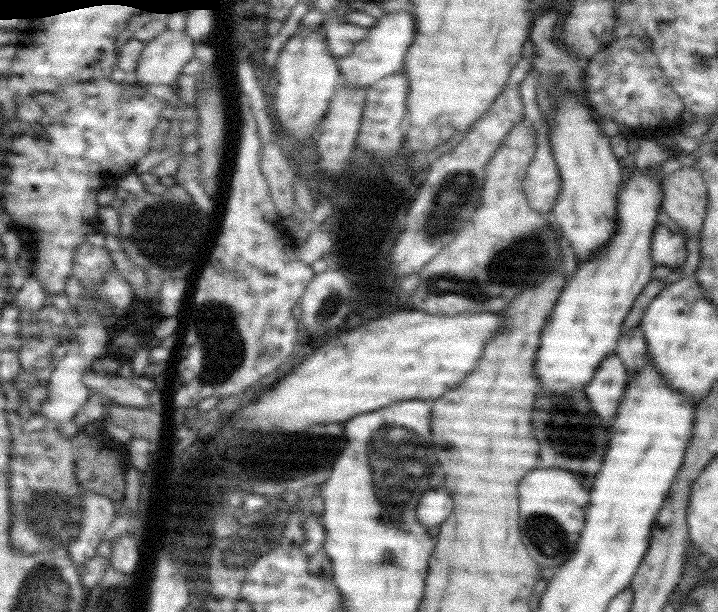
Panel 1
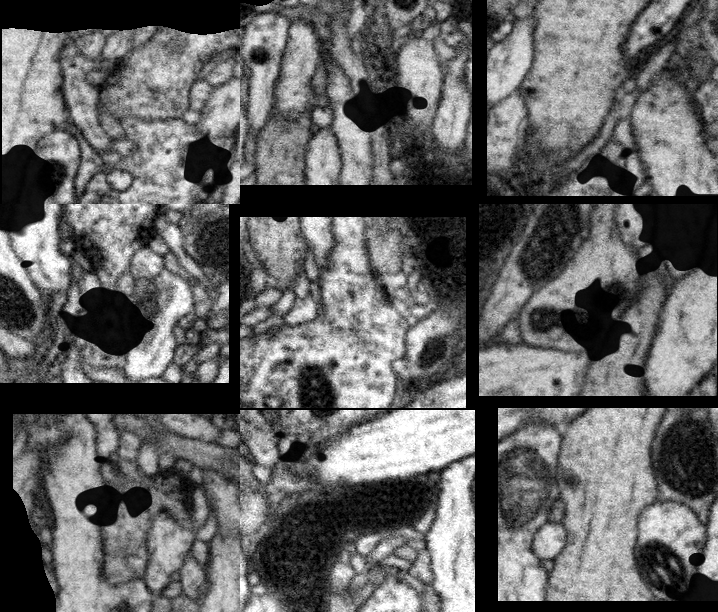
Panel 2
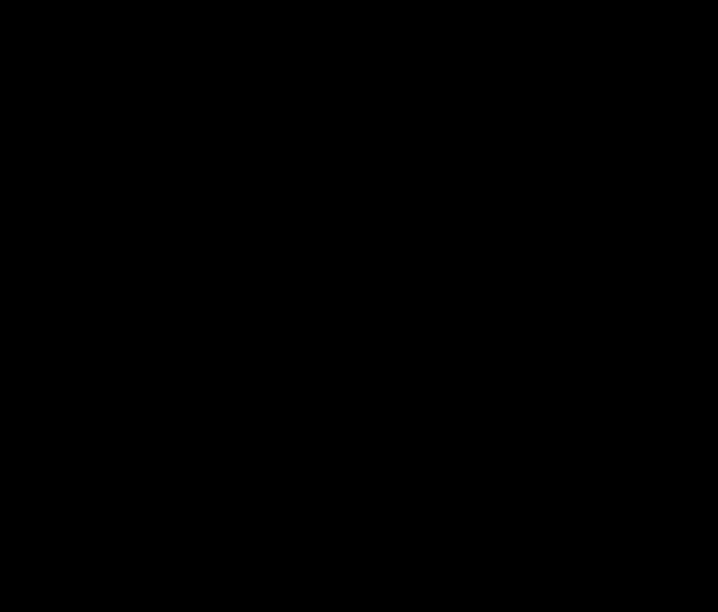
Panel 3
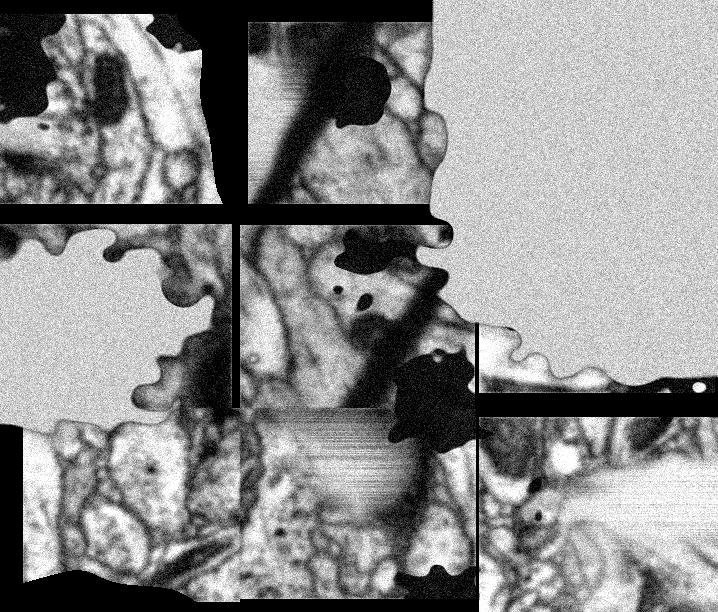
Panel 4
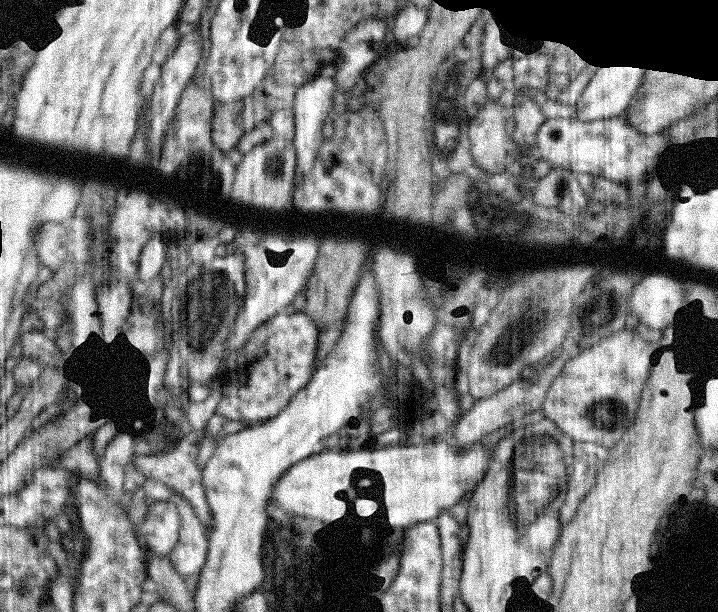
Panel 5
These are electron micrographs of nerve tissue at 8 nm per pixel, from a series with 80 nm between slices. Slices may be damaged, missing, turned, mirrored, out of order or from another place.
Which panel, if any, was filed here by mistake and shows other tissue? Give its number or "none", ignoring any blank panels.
none

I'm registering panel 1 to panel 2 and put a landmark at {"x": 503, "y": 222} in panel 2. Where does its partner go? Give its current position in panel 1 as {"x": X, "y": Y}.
{"x": 397, "y": 193}

